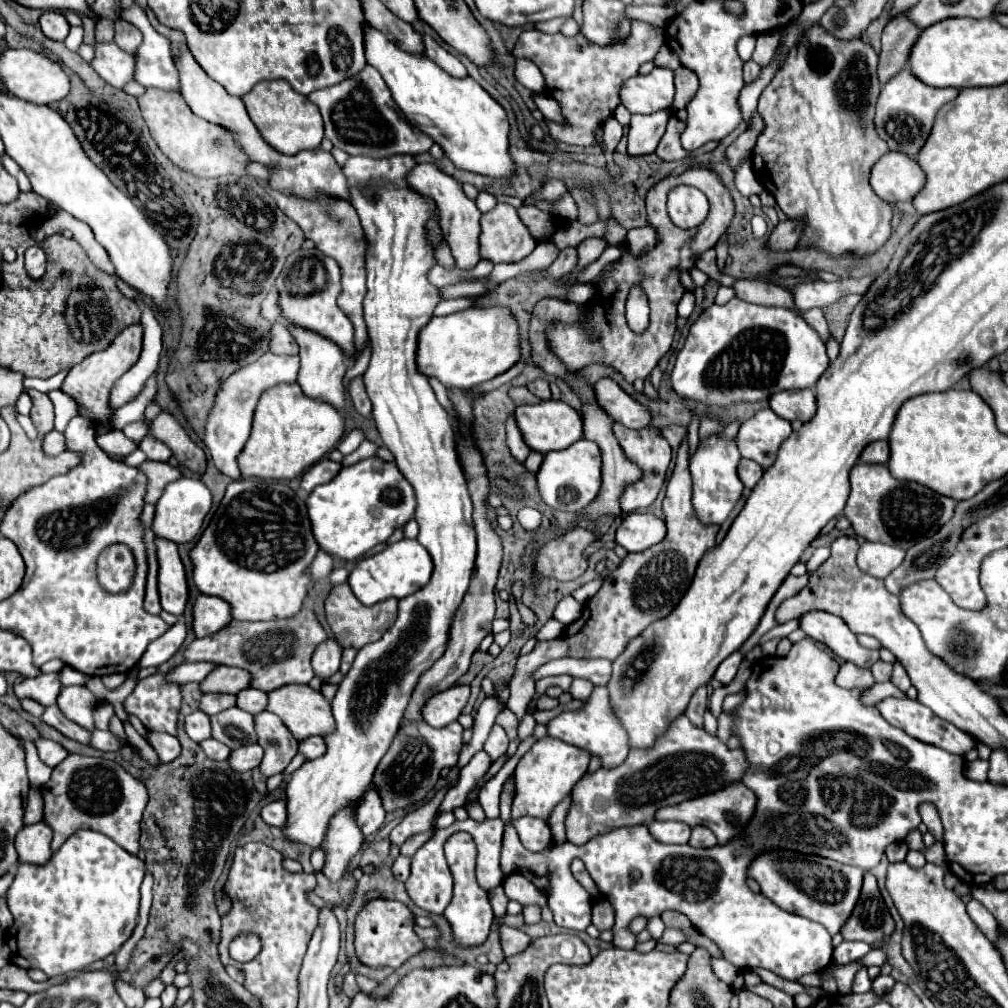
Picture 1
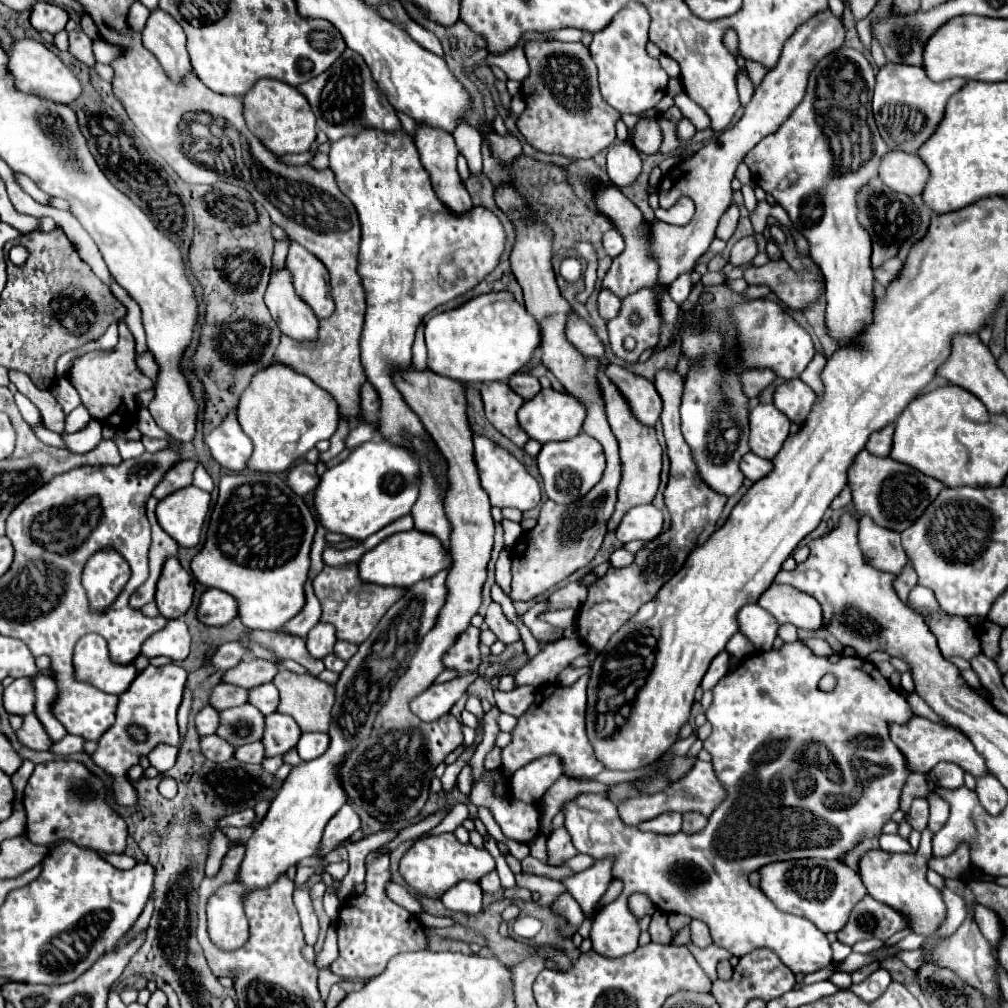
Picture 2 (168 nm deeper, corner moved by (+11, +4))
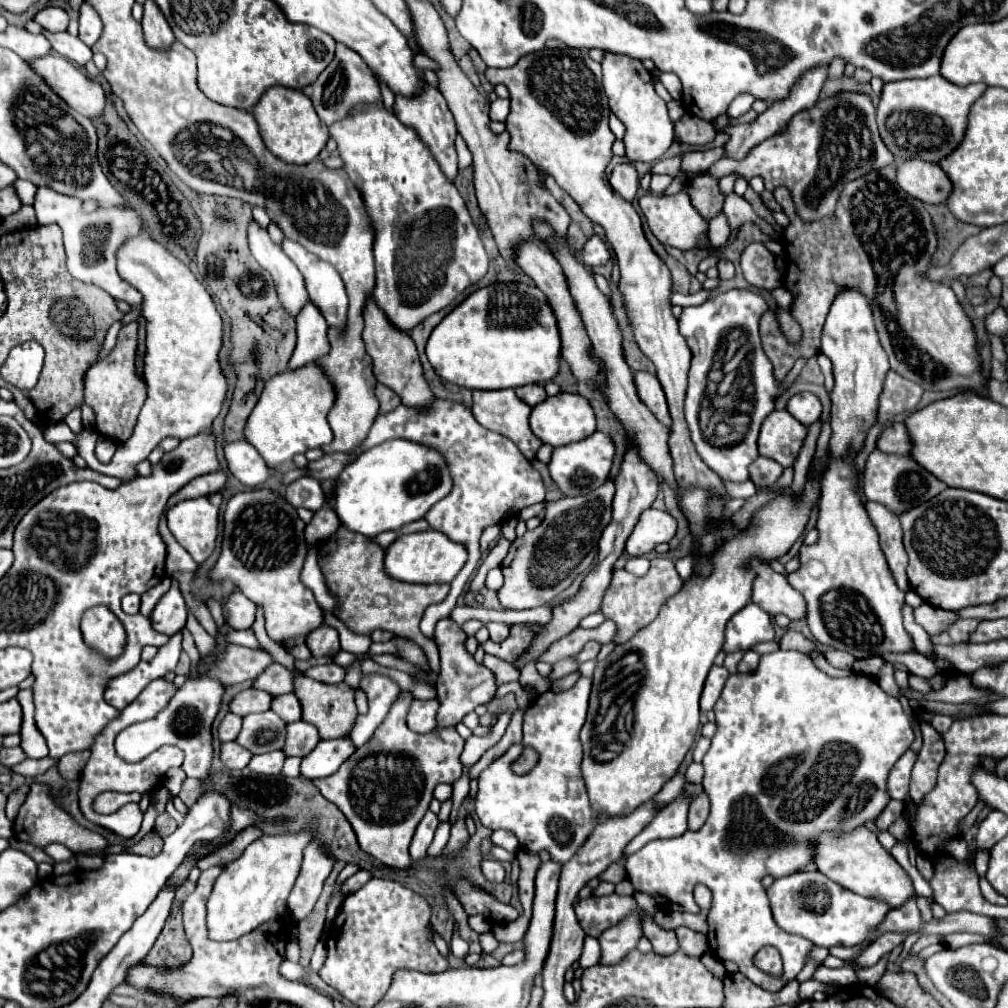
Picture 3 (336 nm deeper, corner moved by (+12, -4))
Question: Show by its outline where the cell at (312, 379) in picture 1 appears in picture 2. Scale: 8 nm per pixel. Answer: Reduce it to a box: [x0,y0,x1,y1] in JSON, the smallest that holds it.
[264,270,318,342]

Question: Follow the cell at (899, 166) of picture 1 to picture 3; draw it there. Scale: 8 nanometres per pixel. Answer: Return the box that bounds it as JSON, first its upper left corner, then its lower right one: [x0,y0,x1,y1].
[899,162,951,204]

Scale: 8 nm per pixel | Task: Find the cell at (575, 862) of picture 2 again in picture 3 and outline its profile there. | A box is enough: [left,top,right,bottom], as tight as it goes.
[599,864,625,884]

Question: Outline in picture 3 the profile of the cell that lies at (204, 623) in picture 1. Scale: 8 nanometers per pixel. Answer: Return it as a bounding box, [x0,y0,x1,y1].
[223,592,255,630]

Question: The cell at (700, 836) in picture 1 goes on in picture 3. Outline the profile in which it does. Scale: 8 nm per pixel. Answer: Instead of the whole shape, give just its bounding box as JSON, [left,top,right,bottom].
[689,792,709,830]

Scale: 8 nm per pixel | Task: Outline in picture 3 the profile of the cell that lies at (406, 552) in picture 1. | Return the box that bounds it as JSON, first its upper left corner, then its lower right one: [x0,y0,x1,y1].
[385,530,467,584]

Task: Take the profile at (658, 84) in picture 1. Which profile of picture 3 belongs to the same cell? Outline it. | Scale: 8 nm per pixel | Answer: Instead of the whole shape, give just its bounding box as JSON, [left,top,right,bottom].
[603,54,675,162]

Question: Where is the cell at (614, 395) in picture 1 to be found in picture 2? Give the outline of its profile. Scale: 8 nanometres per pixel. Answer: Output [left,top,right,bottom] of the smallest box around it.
[606,364,662,426]

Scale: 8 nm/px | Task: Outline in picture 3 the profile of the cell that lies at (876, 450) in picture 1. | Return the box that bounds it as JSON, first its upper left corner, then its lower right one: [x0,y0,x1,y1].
[877,422,913,454]

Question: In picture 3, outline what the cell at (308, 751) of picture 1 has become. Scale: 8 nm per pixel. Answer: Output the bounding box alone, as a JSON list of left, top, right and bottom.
[301,738,355,778]

